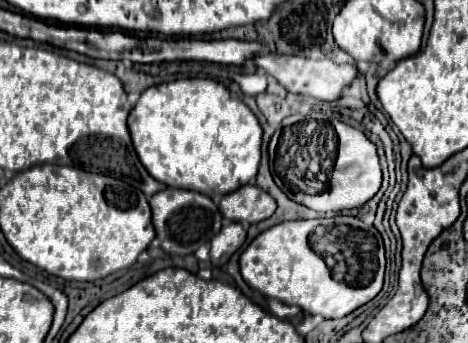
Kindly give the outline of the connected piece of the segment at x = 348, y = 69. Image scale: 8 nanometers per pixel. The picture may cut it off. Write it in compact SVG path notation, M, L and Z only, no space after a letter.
M262 54L254 60L266 74L274 76L288 92L294 94L304 94L304 96L312 96L316 100L324 100L324 102L334 102L342 96L342 90L348 88L354 78L358 76L358 66L356 64L336 64L332 60L320 60L320 62L312 62L308 58L300 58L300 56L278 56L278 54Z

